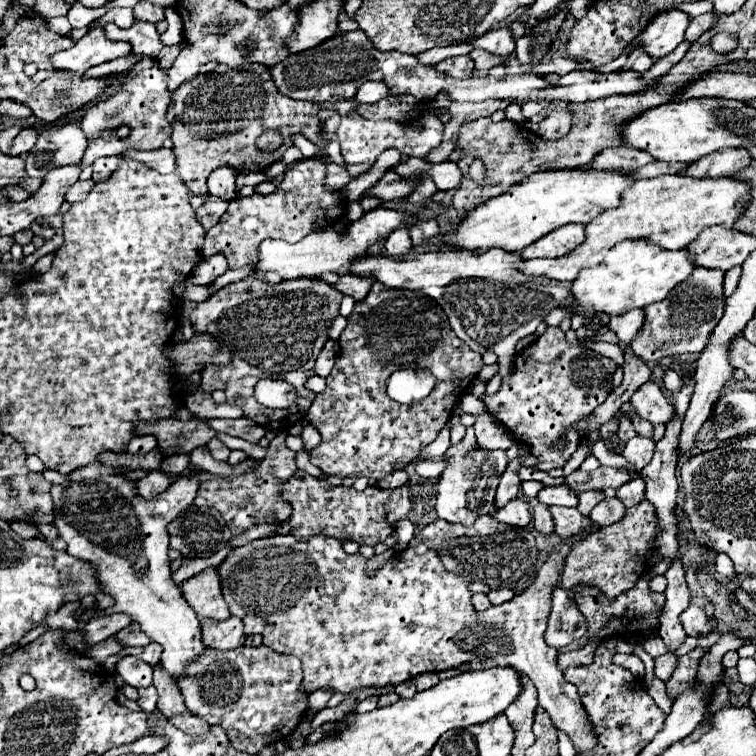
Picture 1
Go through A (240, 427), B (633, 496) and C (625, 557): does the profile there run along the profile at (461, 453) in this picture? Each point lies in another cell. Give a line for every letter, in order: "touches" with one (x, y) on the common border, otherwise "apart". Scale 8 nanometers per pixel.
A: apart
B: apart
C: apart

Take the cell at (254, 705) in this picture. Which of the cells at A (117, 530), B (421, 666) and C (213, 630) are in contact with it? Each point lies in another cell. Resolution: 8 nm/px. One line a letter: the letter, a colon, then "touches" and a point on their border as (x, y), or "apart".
A: touches (189, 664)
B: touches (294, 656)
C: touches (225, 649)

